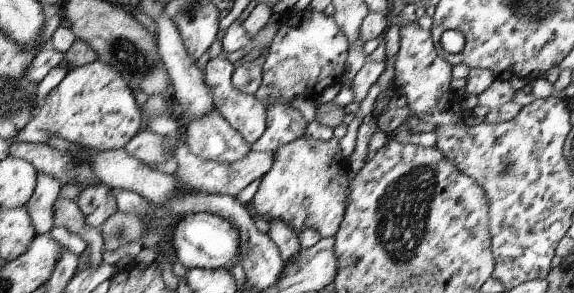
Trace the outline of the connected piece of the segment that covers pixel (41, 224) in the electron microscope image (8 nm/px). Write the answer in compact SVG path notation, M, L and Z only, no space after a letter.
M38 173L36 177L36 187L32 197L26 203L26 213L30 217L32 229L36 233L36 237L40 235L48 235L50 229L54 227L54 201L60 195L60 185L56 179L52 179L50 175Z

